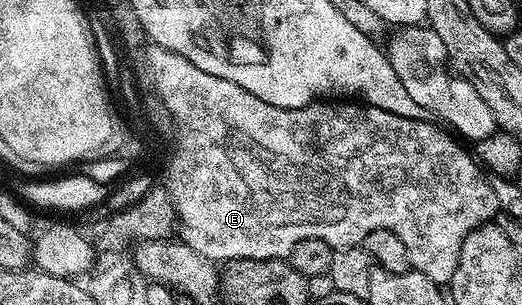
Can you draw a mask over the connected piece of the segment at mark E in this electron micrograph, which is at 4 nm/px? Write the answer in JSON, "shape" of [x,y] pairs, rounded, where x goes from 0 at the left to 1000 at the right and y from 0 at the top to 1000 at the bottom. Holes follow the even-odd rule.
{"shape":[[[291,148],[287,161],[289,216],[295,220],[299,269],[305,272],[312,315],[320,321],[320,344],[328,348],[328,361],[335,364],[337,387],[345,387],[349,397],[354,446],[354,498],[345,515],[335,587],[324,616],[328,652],[335,672],[339,741],[347,757],[347,787],[362,813],[370,813],[370,826],[402,846],[414,866],[433,866],[446,856],[448,846],[467,846],[469,852],[548,849],[554,839],[554,807],[515,807],[515,800],[496,807],[496,793],[504,793],[504,780],[515,793],[519,761],[515,761],[515,741],[508,741],[508,728],[511,734],[519,728],[523,754],[550,761],[550,754],[557,754],[554,734],[569,734],[569,721],[573,721],[573,734],[580,734],[580,728],[592,734],[592,761],[573,761],[577,774],[584,774],[584,787],[594,780],[600,787],[623,787],[623,800],[630,800],[638,813],[686,807],[699,787],[699,774],[707,774],[707,761],[722,761],[724,754],[761,761],[761,774],[768,774],[768,800],[776,800],[776,813],[784,813],[787,882],[822,905],[822,918],[856,931],[862,928],[868,892],[879,862],[883,800],[908,754],[939,731],[958,698],[952,630],[944,630],[935,574],[921,554],[920,534],[902,505],[900,511],[895,508],[854,439],[852,430],[856,426],[831,397],[826,397],[826,403],[810,387],[753,380],[753,367],[738,367],[738,354],[690,341],[680,328],[605,328],[594,348],[579,348],[577,354],[531,354],[523,341],[508,341],[508,328],[485,315],[485,302],[462,289],[462,275],[423,262],[423,249],[400,249],[400,236],[385,236],[385,223],[377,223],[377,210],[354,197],[354,184],[347,184],[339,170],[328,170],[301,148]],[[523,643],[531,649],[527,675],[515,675],[511,649],[523,649]]]}

